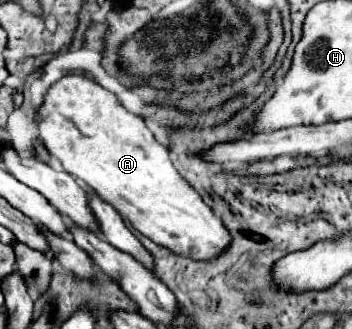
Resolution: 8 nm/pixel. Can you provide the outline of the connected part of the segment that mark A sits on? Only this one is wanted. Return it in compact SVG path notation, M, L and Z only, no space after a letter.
M67 74L51 84L37 110L37 122L43 146L63 164L65 172L93 188L147 238L193 260L211 260L231 244L221 220L179 176L169 150L155 140L143 118L131 114L113 92L95 80Z

